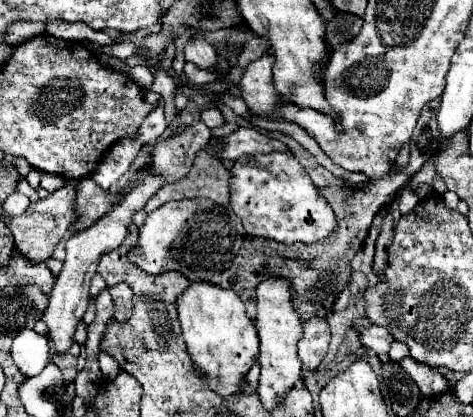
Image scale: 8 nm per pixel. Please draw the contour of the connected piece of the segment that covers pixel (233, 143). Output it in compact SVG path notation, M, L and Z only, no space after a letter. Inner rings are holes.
M241 127L237 133L225 137L225 149L221 151L221 159L237 159L237 157L253 157L253 155L267 155L267 153L291 153L291 149L281 143L279 139L271 139L261 135L253 127Z

